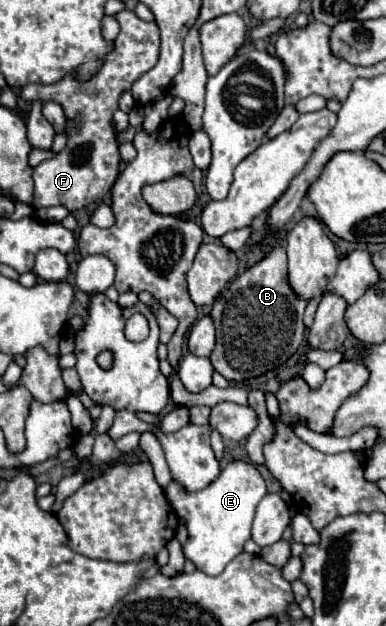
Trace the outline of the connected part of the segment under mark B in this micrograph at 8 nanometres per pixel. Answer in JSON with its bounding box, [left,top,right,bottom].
[211,247,309,381]

